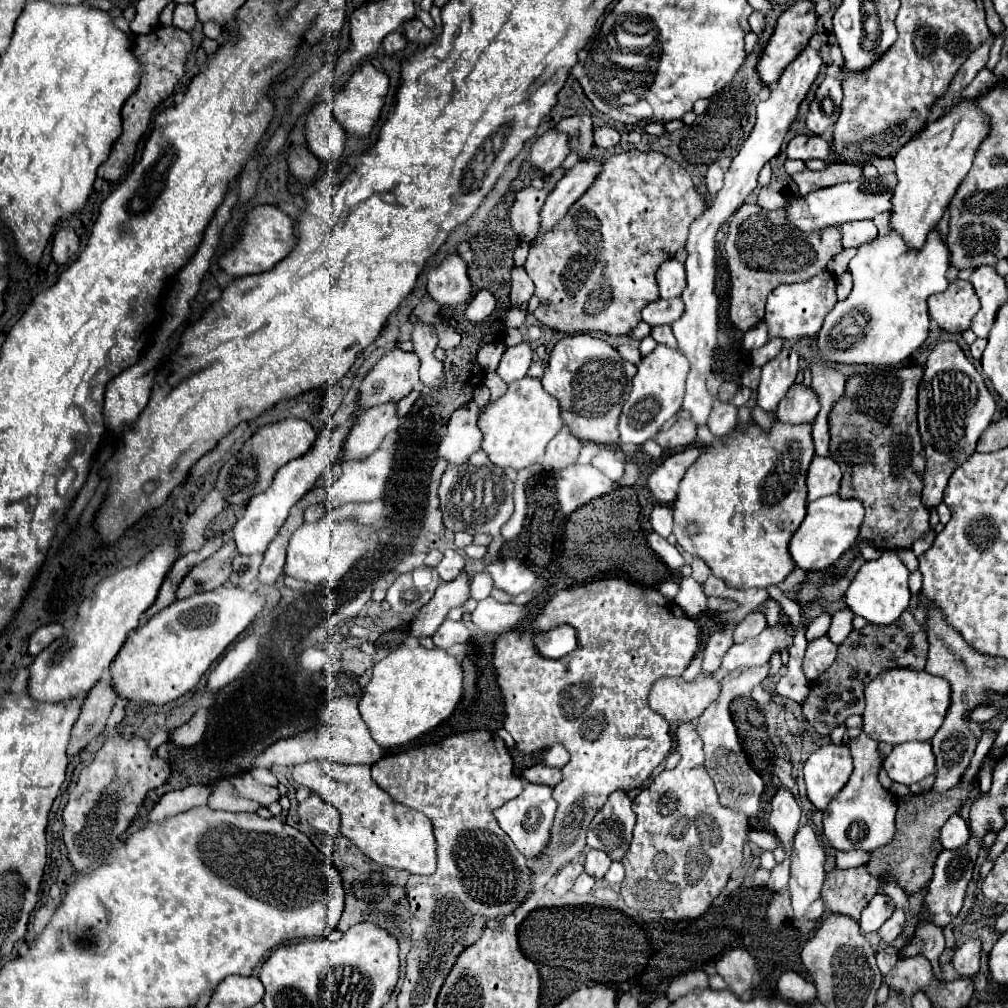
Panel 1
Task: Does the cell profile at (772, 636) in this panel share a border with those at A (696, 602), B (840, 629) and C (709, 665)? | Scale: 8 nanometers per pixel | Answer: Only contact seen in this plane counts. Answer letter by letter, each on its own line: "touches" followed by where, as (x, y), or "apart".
A: apart
B: apart
C: touches (723, 657)

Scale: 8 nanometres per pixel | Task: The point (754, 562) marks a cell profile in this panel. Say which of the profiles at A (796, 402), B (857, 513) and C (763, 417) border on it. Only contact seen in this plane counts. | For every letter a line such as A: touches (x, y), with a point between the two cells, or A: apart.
A: touches (793, 424)
B: touches (793, 534)
C: touches (762, 427)

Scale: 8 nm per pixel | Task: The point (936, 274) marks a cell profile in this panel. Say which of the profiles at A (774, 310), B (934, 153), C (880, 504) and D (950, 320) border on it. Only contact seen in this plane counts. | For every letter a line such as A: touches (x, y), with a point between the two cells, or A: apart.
A: touches (825, 318)
B: touches (905, 240)
C: touches (883, 366)
D: touches (932, 295)

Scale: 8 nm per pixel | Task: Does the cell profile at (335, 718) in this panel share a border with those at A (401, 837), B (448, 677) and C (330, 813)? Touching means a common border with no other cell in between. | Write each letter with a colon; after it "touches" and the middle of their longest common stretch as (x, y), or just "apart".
A: touches (338, 762)
B: touches (367, 726)
C: apart

